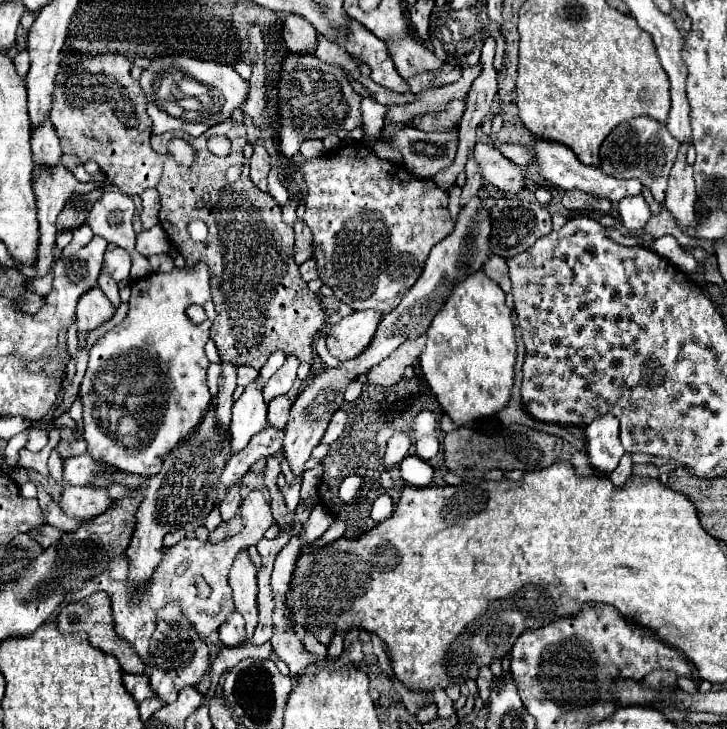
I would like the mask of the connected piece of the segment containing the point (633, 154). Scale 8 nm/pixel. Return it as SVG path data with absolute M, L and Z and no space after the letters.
M634 117L620 123L612 133L604 139L600 147L600 169L616 179L640 179L644 187L652 191L658 203L664 201L668 173L676 161L680 143L668 133L666 125L652 119L652 117Z

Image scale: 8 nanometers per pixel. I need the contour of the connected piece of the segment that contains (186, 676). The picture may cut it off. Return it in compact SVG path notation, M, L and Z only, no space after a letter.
M158 621L154 635L152 635L150 657L148 657L150 685L164 703L174 703L180 689L188 687L188 685L196 685L208 669L208 659L210 659L208 645L200 639L200 635L196 633L196 629L190 621L186 621L186 625L188 627Z

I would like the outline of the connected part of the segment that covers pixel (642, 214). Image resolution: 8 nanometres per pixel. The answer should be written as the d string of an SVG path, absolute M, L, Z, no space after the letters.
M630 195L630 197L624 197L620 203L618 203L618 213L622 217L622 223L628 231L636 233L636 231L642 231L642 227L646 225L646 221L650 219L650 207L646 203L646 199L642 195Z

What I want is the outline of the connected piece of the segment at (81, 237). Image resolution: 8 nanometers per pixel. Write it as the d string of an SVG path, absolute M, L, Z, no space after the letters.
M88 225L78 227L78 229L74 231L74 239L72 239L72 243L62 251L62 255L64 255L64 257L70 257L70 255L78 253L78 251L86 245L86 241L90 241L92 237L94 237L94 233L88 229Z

